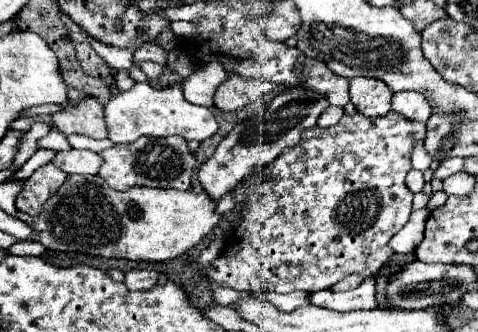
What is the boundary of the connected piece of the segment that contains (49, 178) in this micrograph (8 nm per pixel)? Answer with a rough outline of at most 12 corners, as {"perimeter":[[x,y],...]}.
{"perimeter":[[39,167],[17,195],[17,209],[37,217],[69,175]]}

